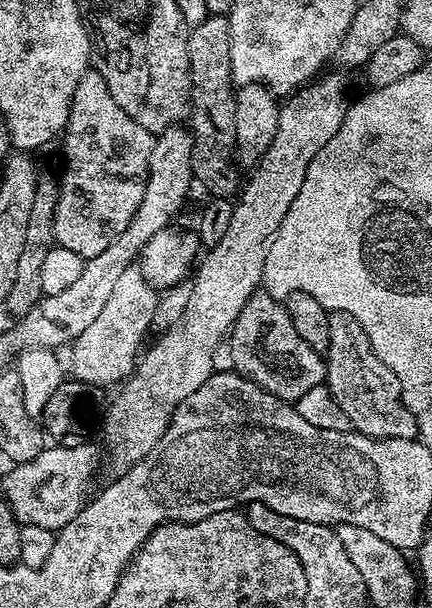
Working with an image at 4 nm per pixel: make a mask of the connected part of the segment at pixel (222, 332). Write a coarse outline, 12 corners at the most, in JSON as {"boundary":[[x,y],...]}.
{"boundary":[[345,73],[279,105],[274,140],[203,253],[190,302],[137,359],[104,416],[131,468],[261,287],[266,254],[318,150]]}

